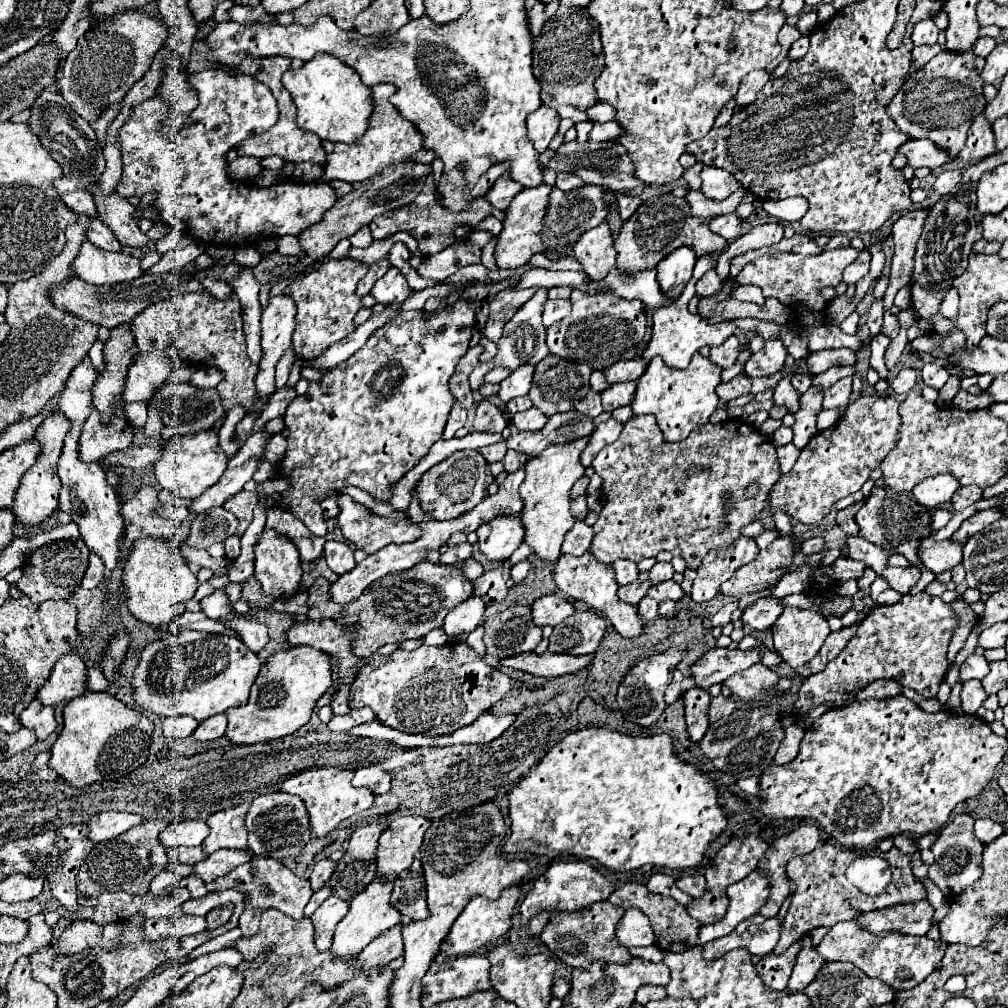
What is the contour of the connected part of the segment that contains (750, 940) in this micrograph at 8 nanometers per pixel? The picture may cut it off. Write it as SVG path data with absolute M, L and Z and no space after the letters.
M753 915L745 921L741 921L733 929L733 933L729 933L721 939L713 939L707 945L703 945L703 957L717 959L735 947L743 947L751 955L763 957L765 953L771 953L773 947L777 945L779 935L781 935L781 925L783 925L783 921L777 915L771 919L761 917L761 915Z

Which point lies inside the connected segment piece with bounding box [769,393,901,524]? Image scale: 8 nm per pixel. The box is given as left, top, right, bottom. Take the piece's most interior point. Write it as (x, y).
(835, 463)

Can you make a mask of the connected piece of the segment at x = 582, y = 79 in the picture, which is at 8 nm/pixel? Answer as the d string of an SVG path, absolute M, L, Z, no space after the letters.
M559 7L553 17L549 17L541 29L541 35L533 39L533 73L541 83L541 99L547 107L559 107L559 105L573 105L577 109L587 109L597 103L595 93L595 79L601 75L601 69L605 67L605 55L601 53L601 37L597 29L597 21L589 17L587 9L581 7Z

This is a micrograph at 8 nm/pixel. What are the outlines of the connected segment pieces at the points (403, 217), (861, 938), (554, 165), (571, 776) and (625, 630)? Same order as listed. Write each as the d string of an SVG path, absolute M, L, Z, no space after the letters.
M429 175L427 183L425 183L425 189L421 191L421 195L417 197L419 199L419 205L409 205L405 209L399 209L395 215L391 217L377 216L369 223L369 228L375 239L385 239L385 235L391 235L391 233L397 233L397 231L409 231L409 233L415 233L415 239L419 243L419 251L429 257L429 255L435 255L449 245L451 237L453 235L453 227L459 227L459 225L469 225L471 229L481 221L485 219L487 215L491 215L491 203L485 199L485 197L477 197L477 201L471 201L469 205L465 205L463 211L449 211L441 205L441 197L437 193L437 183L433 179L433 175Z
M857 919L837 923L835 927L831 927L817 947L819 955L825 961L853 963L867 977L879 979L889 987L893 987L895 991L913 989L913 985L919 985L921 981L925 981L925 977L931 975L935 971L935 965L943 959L945 949L947 949L945 941L933 941L929 937L909 937L893 931L873 935L867 929L861 929L861 925L857 925Z
M571 141L571 143L563 143L555 153L553 153L553 149L547 147L539 155L539 165L547 167L547 169L553 169L557 173L561 173L561 171L575 173L583 181L587 181L591 185L607 187L607 189L611 189L615 193L625 193L629 189L643 187L643 183L637 177L633 177L633 163L631 163L629 155L615 141L603 141L603 143L593 143L593 141L579 143L579 141Z
M589 727L581 731L569 733L563 741L559 741L543 759L537 767L533 767L527 777L509 793L509 819L511 819L511 833L507 837L507 843L503 851L507 855L515 853L537 853L537 855L547 855L547 857L585 857L585 859L595 859L603 867L613 869L613 871L633 871L643 865L657 865L657 867L667 867L667 869L691 869L701 865L709 845L727 829L727 813L719 803L719 789L717 785L695 765L683 763L677 759L673 747L671 747L671 737L669 735L649 735L649 737L631 737L623 735L605 727Z
M585 553L581 557L571 557L571 555L561 555L559 557L559 563L555 567L555 583L557 587L569 595L571 599L577 599L577 601L583 601L587 603L591 609L595 609L597 613L609 617L611 625L615 627L615 631L621 635L621 637L639 637L643 635L643 627L645 623L641 621L639 613L637 613L637 607L629 605L629 603L623 603L619 597L617 597L617 581L615 581L615 571L611 565L605 565L601 561L597 561L597 557L593 557L593 553Z

